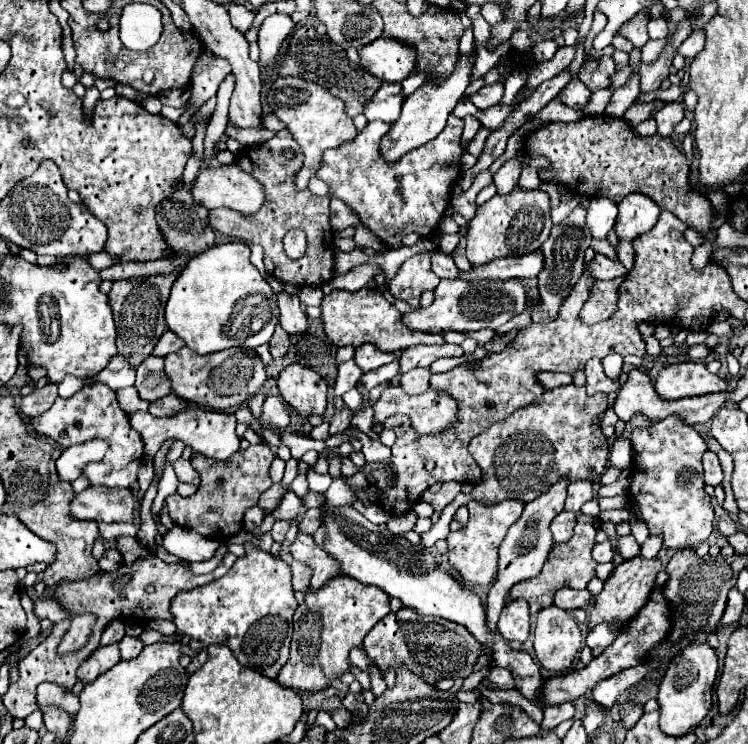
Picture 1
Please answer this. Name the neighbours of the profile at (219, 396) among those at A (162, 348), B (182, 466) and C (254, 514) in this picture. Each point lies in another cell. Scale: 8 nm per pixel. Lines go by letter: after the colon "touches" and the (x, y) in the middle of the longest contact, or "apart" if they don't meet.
A: touches (174, 351)
B: apart
C: apart

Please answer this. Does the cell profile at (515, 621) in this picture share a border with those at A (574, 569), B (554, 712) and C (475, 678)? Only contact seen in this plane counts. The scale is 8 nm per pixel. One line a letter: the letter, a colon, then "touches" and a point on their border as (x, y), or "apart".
A: touches (525, 601)
B: apart
C: apart

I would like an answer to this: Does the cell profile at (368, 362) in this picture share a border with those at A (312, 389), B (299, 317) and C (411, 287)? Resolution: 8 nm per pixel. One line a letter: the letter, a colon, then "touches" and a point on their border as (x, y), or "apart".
A: apart
B: apart
C: apart

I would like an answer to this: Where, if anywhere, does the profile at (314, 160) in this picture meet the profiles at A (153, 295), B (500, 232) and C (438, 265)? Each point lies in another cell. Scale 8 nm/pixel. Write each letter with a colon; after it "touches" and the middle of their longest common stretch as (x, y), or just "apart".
A: apart
B: apart
C: apart

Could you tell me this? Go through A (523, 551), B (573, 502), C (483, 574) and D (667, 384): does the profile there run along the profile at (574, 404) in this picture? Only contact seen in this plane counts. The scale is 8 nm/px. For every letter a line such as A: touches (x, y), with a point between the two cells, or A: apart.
A: touches (548, 488)
B: touches (582, 479)
C: touches (495, 502)
D: apart

